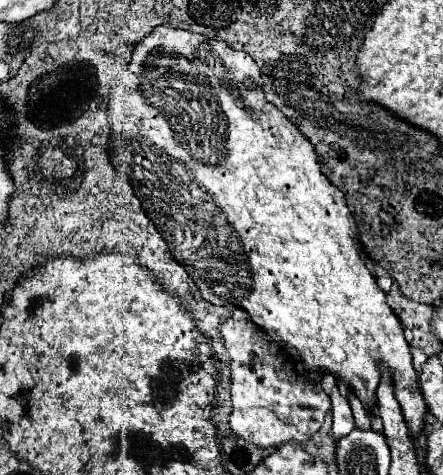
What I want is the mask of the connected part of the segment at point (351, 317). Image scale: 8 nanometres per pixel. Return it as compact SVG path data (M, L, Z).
M166 24L156 26L148 38L138 42L132 52L132 62L126 68L126 80L122 84L116 84L112 88L110 96L110 124L112 124L112 138L114 142L108 142L108 156L110 162L118 172L122 172L132 188L136 198L142 202L142 208L146 216L156 224L156 228L162 232L160 236L168 244L168 250L174 254L174 258L184 266L184 270L190 274L190 278L196 282L200 294L204 300L222 306L222 304L234 304L238 308L244 308L252 322L258 324L262 330L268 334L276 334L282 338L282 342L296 350L300 360L306 364L308 370L328 370L336 374L340 380L344 380L362 400L362 404L372 410L376 404L376 388L380 382L380 366L390 368L394 376L394 390L396 390L396 400L404 412L404 418L408 422L408 428L418 440L420 432L424 430L426 424L426 402L420 394L420 384L418 384L418 374L412 368L412 354L410 348L406 346L404 330L400 320L394 316L392 308L386 302L384 290L376 284L376 278L370 274L366 264L362 262L358 250L360 250L360 240L356 236L356 222L350 216L350 210L344 200L344 192L340 192L320 170L320 160L318 154L312 146L312 142L300 134L300 128L294 126L274 104L270 104L264 98L262 92L262 76L256 66L256 62L242 50L232 50L226 46L226 42L220 40L210 40L204 38L202 34L180 30Z

